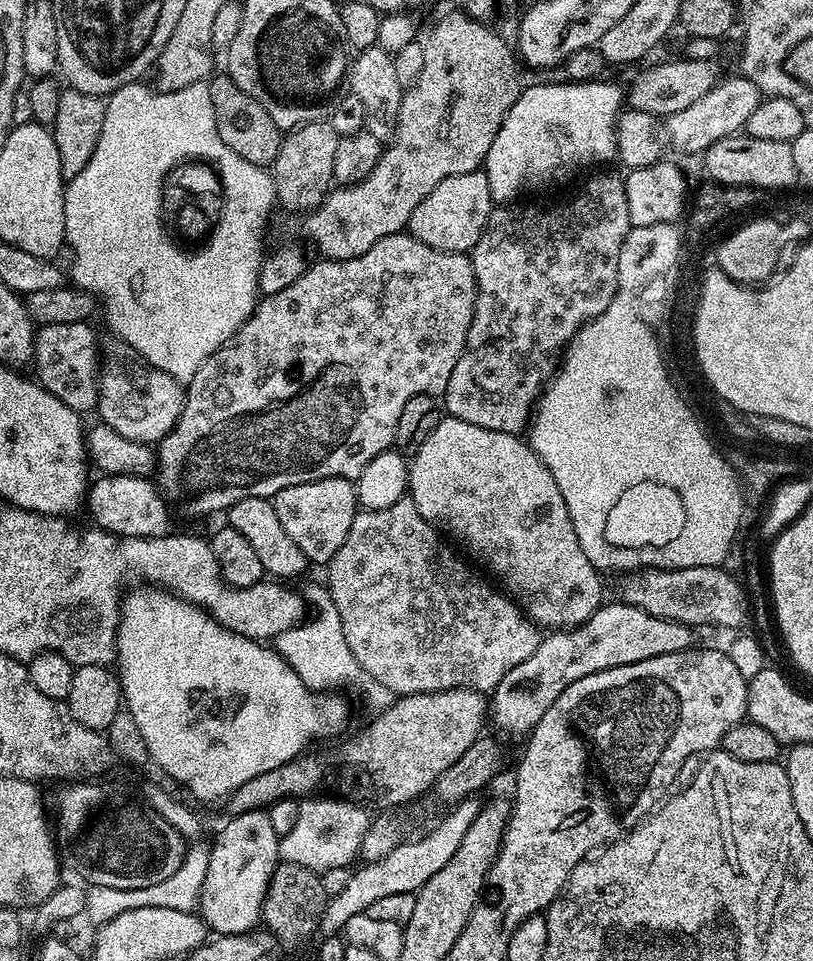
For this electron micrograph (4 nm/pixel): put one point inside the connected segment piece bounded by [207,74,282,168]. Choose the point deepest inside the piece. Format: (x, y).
(242, 124)

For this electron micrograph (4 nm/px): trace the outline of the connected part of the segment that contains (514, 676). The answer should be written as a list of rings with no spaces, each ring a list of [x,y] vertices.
[[[601,603],[599,610],[590,614],[577,628],[549,631],[541,639],[538,650],[534,650],[526,662],[518,662],[518,666],[514,666],[514,670],[510,670],[506,678],[502,678],[502,682],[492,689],[491,727],[493,724],[508,736],[527,737],[542,714],[554,706],[558,694],[562,694],[566,686],[578,682],[578,678],[586,678],[586,674],[598,674],[614,666],[658,658],[658,654],[684,652],[693,647],[693,629],[689,625],[654,618],[654,614],[646,614],[646,610],[632,604],[615,603]]]

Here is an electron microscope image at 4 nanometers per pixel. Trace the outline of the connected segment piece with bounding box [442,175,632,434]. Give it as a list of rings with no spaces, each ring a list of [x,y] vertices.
[[[619,175],[592,176],[577,196],[553,208],[516,207],[520,206],[493,207],[480,241],[471,250],[476,301],[464,352],[442,393],[442,408],[447,415],[474,422],[474,426],[520,434],[536,395],[541,395],[553,375],[552,351],[563,349],[583,324],[600,316],[617,299],[618,254],[632,223]]]

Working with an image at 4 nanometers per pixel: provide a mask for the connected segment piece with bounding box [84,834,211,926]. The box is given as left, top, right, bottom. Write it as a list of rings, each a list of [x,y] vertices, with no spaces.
[[[201,834],[185,851],[183,862],[174,874],[153,886],[138,887],[134,890],[122,890],[118,887],[89,885],[85,891],[85,917],[89,917],[96,926],[113,920],[126,910],[138,909],[142,906],[166,906],[167,909],[193,911],[199,905],[202,882],[205,881],[206,867],[209,865],[209,849],[211,839]]]

